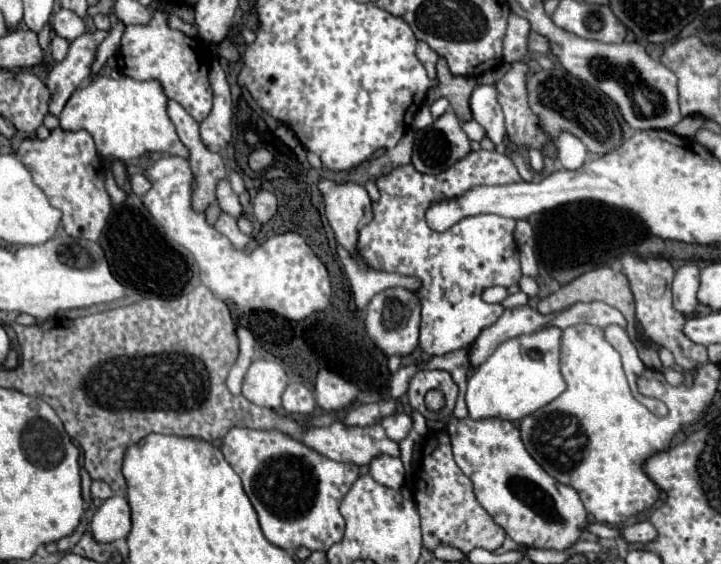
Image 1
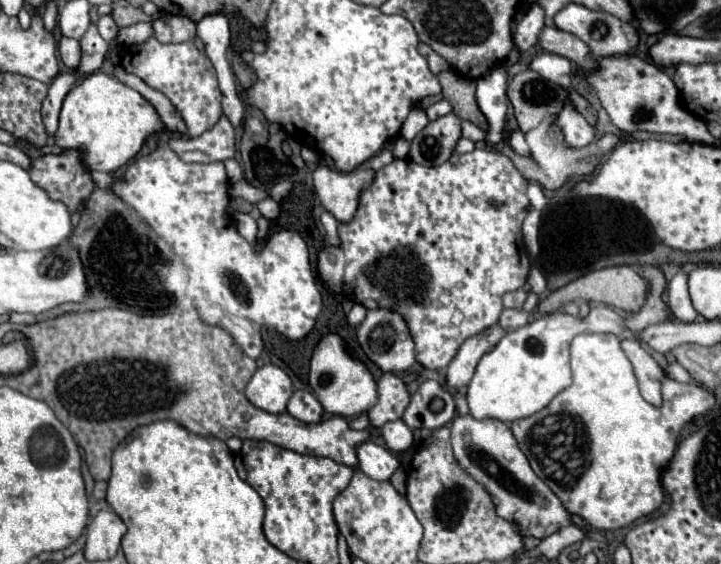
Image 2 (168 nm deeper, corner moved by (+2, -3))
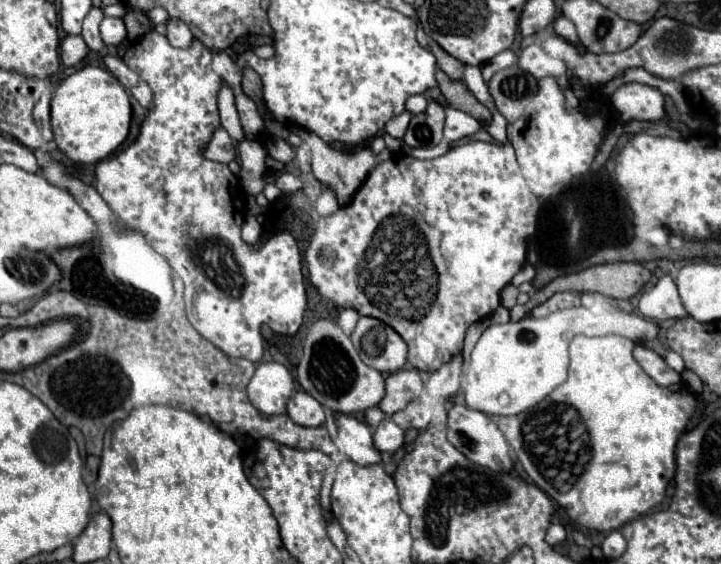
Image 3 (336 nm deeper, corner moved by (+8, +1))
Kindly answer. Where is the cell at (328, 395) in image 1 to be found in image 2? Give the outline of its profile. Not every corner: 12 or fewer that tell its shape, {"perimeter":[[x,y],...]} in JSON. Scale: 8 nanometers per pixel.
{"perimeter":[[337,333],[313,349],[309,385],[325,411],[353,417],[377,383]]}

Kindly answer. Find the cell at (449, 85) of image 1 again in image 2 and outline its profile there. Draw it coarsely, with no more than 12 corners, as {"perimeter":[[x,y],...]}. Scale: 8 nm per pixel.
{"perimeter":[[453,71],[437,77],[457,117],[483,131],[489,125],[475,101],[475,81]]}

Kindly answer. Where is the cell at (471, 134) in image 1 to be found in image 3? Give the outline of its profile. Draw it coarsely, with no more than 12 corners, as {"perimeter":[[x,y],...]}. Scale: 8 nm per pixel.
{"perimeter":[[447,107],[445,139],[455,143],[481,128],[477,119]]}

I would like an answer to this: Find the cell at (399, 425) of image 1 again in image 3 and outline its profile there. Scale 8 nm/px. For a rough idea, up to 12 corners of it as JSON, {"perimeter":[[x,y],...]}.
{"perimeter":[[385,417],[373,431],[381,453],[403,445],[403,429]]}

